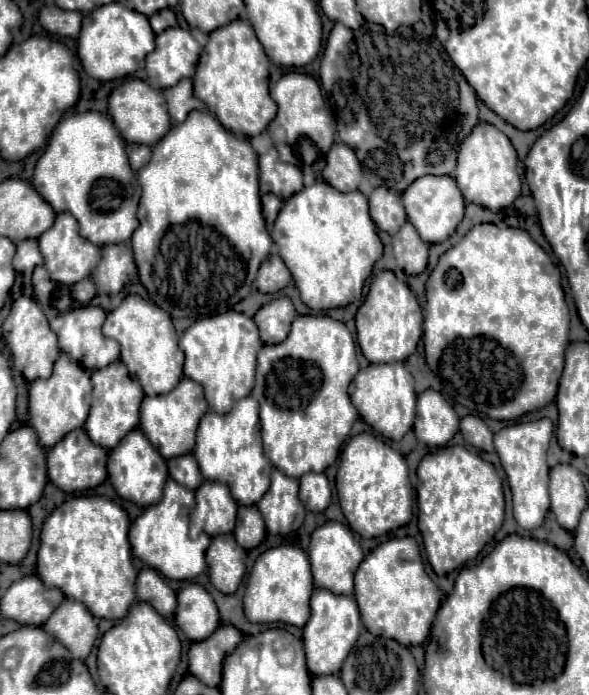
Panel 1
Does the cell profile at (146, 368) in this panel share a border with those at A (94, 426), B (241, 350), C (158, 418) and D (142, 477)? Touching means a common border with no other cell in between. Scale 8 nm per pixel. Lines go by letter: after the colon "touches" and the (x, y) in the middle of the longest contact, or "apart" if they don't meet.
A: touches (133, 376)
B: touches (183, 353)
C: touches (165, 392)
D: apart

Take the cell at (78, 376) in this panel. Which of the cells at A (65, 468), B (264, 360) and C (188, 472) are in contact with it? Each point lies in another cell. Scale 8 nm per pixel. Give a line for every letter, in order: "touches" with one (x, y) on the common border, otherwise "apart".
A: touches (64, 436)
B: apart
C: apart

